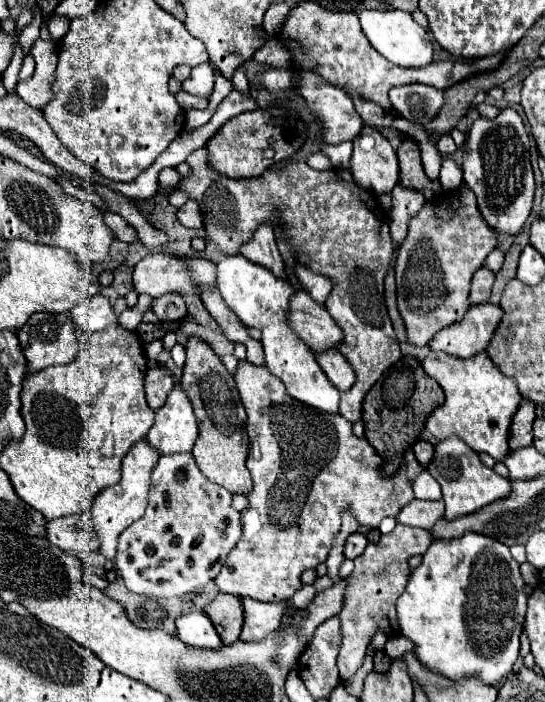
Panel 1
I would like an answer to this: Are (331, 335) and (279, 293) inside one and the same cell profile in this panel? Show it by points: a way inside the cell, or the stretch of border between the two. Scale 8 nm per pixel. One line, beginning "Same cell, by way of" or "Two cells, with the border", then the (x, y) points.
Two cells, with the border (295, 290), (294, 295), (288, 302), (287, 325), (315, 353)

